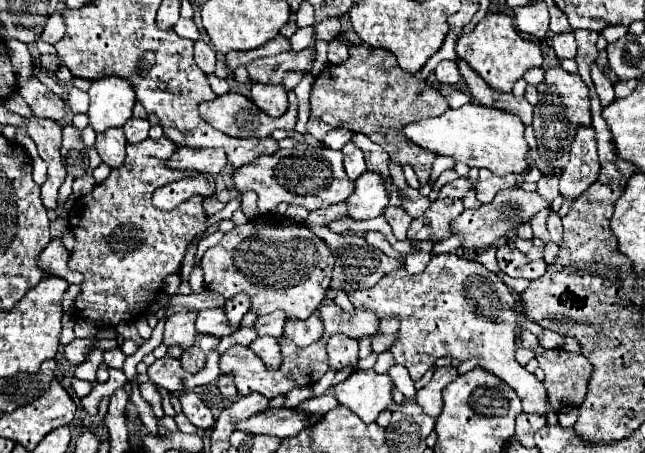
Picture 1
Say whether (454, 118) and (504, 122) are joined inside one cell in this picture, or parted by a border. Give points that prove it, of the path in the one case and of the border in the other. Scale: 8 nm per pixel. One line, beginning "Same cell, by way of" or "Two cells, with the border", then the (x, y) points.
Same cell, by way of (479, 123)

